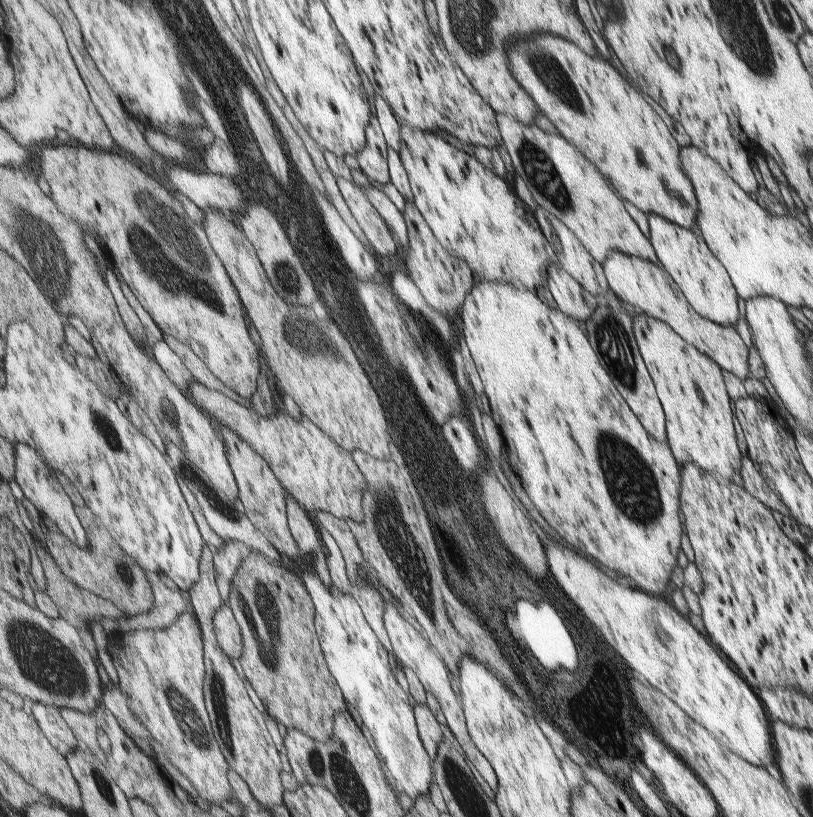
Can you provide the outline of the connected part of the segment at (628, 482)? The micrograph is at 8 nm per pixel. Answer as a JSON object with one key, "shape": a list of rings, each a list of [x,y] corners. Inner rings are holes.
{"shape":[[[479,281],[467,293],[463,301],[462,311],[458,324],[461,324],[461,334],[466,345],[471,352],[471,358],[475,362],[475,368],[479,372],[479,378],[483,382],[483,392],[485,392],[484,405],[490,407],[491,414],[498,426],[504,450],[514,474],[521,482],[522,488],[526,492],[529,500],[534,504],[541,518],[547,522],[547,526],[569,546],[573,546],[575,552],[585,554],[599,562],[601,566],[623,574],[628,579],[631,578],[636,586],[644,591],[651,590],[651,594],[664,594],[665,586],[669,582],[669,574],[677,565],[677,552],[679,552],[679,536],[681,536],[681,524],[679,524],[679,470],[675,466],[677,460],[673,460],[670,448],[666,442],[658,442],[650,434],[645,432],[641,423],[635,418],[627,403],[621,398],[619,392],[611,378],[597,360],[595,352],[591,346],[581,325],[577,324],[570,317],[565,316],[559,309],[549,310],[545,304],[539,301],[535,293],[528,291],[520,285],[511,285],[499,281]]]}

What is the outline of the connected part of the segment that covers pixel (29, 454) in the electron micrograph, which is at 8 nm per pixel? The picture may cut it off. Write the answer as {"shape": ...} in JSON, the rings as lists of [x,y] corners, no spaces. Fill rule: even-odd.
{"shape":[[[16,444],[15,450],[15,482],[21,486],[20,490],[24,496],[37,508],[38,512],[43,512],[53,522],[57,522],[57,526],[61,528],[61,533],[71,542],[81,548],[89,548],[89,536],[87,536],[79,516],[75,515],[75,506],[73,506],[71,498],[67,496],[65,488],[61,486],[55,469],[51,465],[47,466],[44,455],[31,445]]]}

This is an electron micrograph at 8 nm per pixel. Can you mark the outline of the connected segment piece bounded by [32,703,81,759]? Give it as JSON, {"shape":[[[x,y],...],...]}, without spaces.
{"shape":[[[34,703],[32,710],[44,735],[66,759],[68,755],[75,753],[78,747],[81,748],[78,738],[58,708]]]}

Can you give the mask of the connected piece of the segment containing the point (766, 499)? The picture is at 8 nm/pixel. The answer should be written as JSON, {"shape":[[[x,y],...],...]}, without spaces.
{"shape":[[[748,457],[741,458],[741,470],[739,476],[743,480],[743,489],[750,493],[760,504],[767,504],[767,508],[773,508],[783,516],[791,516],[789,510],[777,499],[777,496],[765,485],[763,478],[750,462]]]}

